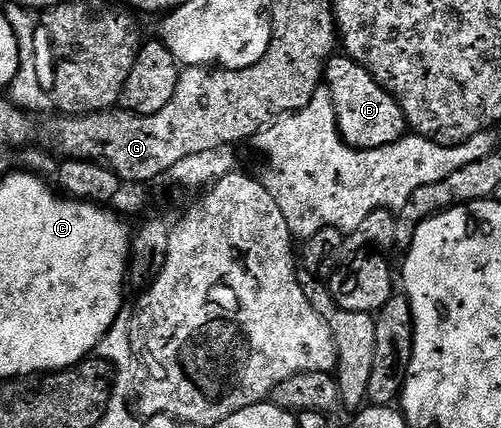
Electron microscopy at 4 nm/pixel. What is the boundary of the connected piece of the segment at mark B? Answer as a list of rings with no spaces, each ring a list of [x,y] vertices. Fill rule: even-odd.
[[[335,54],[325,63],[323,84],[329,94],[336,131],[350,148],[382,148],[406,135],[405,115],[399,102],[359,62],[347,55]]]

